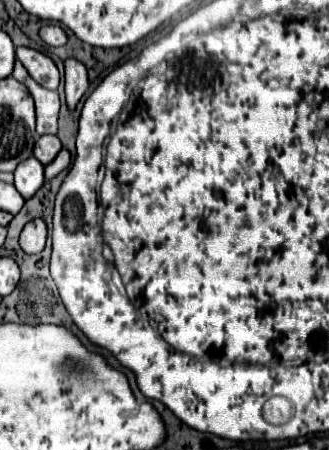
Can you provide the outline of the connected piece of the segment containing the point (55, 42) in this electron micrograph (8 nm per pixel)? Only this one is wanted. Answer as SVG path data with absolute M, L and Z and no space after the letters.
M48 24L40 28L40 38L48 44L48 46L64 46L66 44L66 32L56 26L56 24Z

